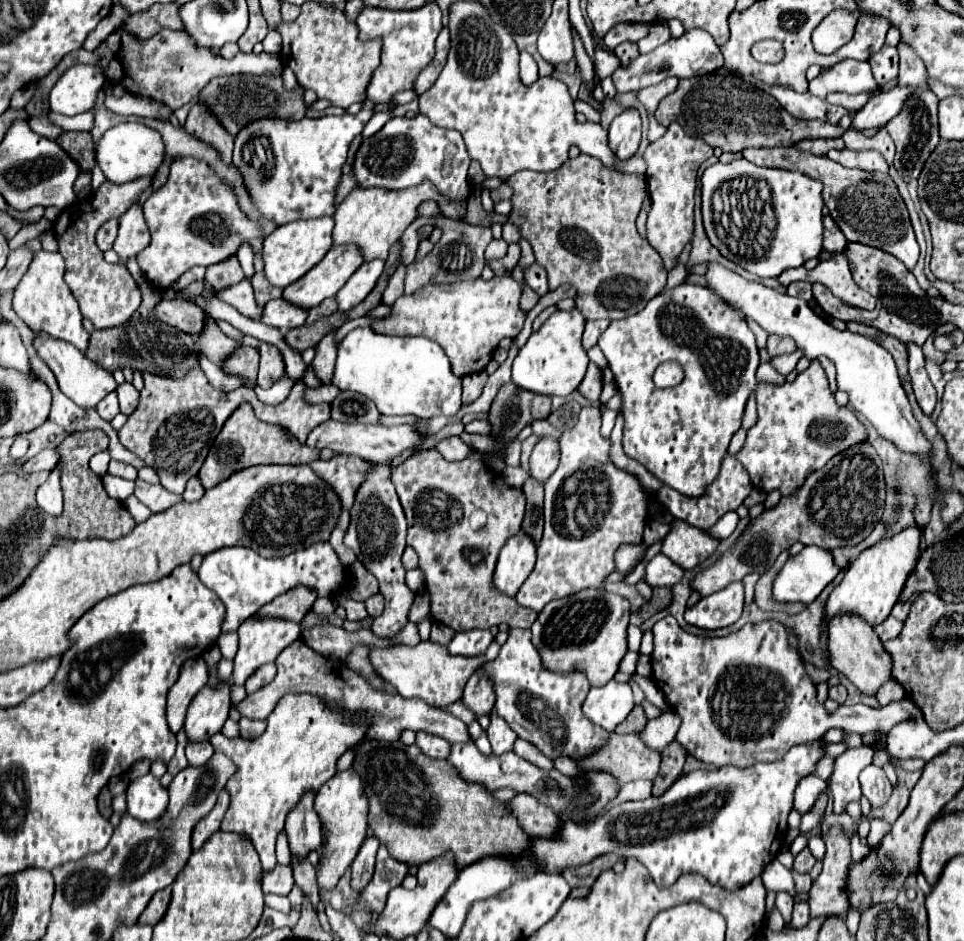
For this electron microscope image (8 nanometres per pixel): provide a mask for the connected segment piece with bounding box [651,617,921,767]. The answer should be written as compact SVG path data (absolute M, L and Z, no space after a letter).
M665 617L655 623L653 635L655 635L655 651L651 655L653 681L665 693L669 707L677 711L683 719L675 739L683 745L687 753L709 765L749 767L759 761L777 761L793 745L813 743L821 739L829 729L841 729L857 735L869 731L889 733L897 723L921 715L919 707L907 697L879 709L857 703L851 707L841 705L835 713L827 713L823 703L817 701L817 685L807 675L799 651L789 643L785 627L777 621L745 625L743 629L727 637L707 639L685 633L673 617Z

